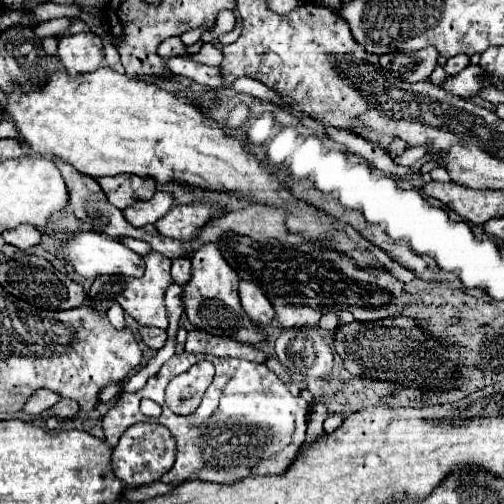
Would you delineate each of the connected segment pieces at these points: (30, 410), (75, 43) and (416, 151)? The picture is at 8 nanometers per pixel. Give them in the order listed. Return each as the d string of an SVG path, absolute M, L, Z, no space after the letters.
M36 391L34 395L30 395L22 407L22 413L28 413L28 415L40 415L44 409L52 407L60 397L54 395L54 393L48 393L48 391Z
M92 31L64 35L58 39L58 57L66 71L72 75L96 71L104 59L102 41Z
M416 145L416 147L412 147L412 149L408 149L408 151L404 151L404 157L400 157L400 159L394 159L394 163L398 163L398 165L414 165L416 161L420 161L426 153L428 153L428 149L430 147L424 147L424 145Z

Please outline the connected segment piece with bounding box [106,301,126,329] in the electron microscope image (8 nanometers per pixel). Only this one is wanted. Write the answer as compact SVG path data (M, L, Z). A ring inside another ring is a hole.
M113 301L110 309L106 311L106 315L110 317L110 321L112 321L112 325L114 325L116 329L120 329L120 327L126 323L126 321L124 321L124 311L122 311L122 307L115 301Z

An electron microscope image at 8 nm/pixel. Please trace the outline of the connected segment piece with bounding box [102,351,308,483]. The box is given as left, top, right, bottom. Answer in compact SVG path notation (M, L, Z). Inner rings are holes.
M182 353L168 359L156 375L152 375L144 389L138 393L122 393L118 403L104 415L102 429L106 435L106 443L114 449L122 437L122 433L136 423L160 423L170 429L176 439L176 461L172 469L160 477L160 481L184 483L190 479L202 479L212 483L234 483L250 473L280 473L290 459L296 455L300 445L306 439L306 421L308 421L308 403L302 397L294 397L288 387L266 367L246 359L220 359L214 355L194 355ZM198 361L210 361L216 365L214 381L202 397L200 407L190 415L176 415L166 409L164 389L168 381L190 369ZM140 399L152 399L162 405L162 415L158 419L144 417L140 413ZM220 425L220 427L212 427ZM208 457L208 461L204 459ZM228 461L230 465L222 465Z

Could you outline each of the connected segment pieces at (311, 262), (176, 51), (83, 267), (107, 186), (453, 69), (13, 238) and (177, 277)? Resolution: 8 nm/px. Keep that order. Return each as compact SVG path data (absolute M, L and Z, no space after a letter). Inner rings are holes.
M250 205L240 211L224 213L200 229L198 241L212 241L238 273L240 279L258 283L276 311L276 321L282 329L312 327L328 311L346 309L358 321L386 319L406 305L412 305L418 295L408 293L404 283L388 269L358 267L352 257L338 251L332 241L306 241L300 233L286 229L288 213L270 205ZM330 243L330 245L326 245Z
M168 37L166 41L162 41L162 45L158 45L158 55L162 59L168 59L168 57L178 57L178 55L184 55L188 53L188 49L184 47L184 43L180 41L180 37Z
M78 229L78 233L74 233L74 237L70 237L70 239L56 245L56 253L58 253L58 257L72 263L76 273L80 273L86 279L88 277L98 277L98 275L132 275L132 277L140 277L142 271L144 271L144 263L142 263L138 253L130 251L120 241L110 239L110 237L106 237L104 233L98 233L98 231Z
M114 175L114 177L98 177L98 183L108 197L108 201L118 207L126 209L138 201L148 201L156 193L154 179L142 179L138 175Z
M458 55L458 57L450 57L444 65L444 71L446 75L456 75L460 73L464 67L468 65L468 55Z
M20 225L16 229L10 229L10 231L4 231L2 233L4 241L18 247L18 249L28 249L36 243L40 243L40 231L32 225Z
M190 257L172 259L172 279L184 285L190 279Z

